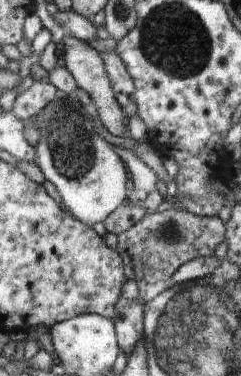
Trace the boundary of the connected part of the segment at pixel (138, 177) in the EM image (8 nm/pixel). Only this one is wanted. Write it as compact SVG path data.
M117 148L118 155L124 162L128 164L130 174L132 175L133 189L130 191L130 204L138 205L142 202L153 190L159 178L155 171L146 163L143 163L139 156L136 156L131 150Z

